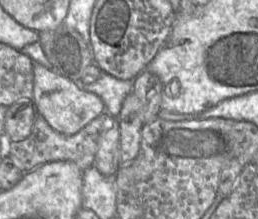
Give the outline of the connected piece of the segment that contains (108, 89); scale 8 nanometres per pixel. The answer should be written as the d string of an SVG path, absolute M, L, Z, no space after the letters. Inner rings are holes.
M106 72L91 84L84 84L80 80L74 81L81 90L97 94L105 105L105 112L118 117L126 96L133 90L133 81L120 80Z

